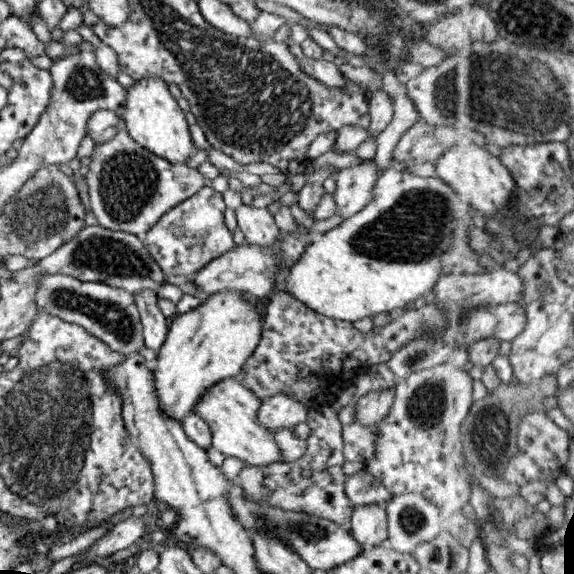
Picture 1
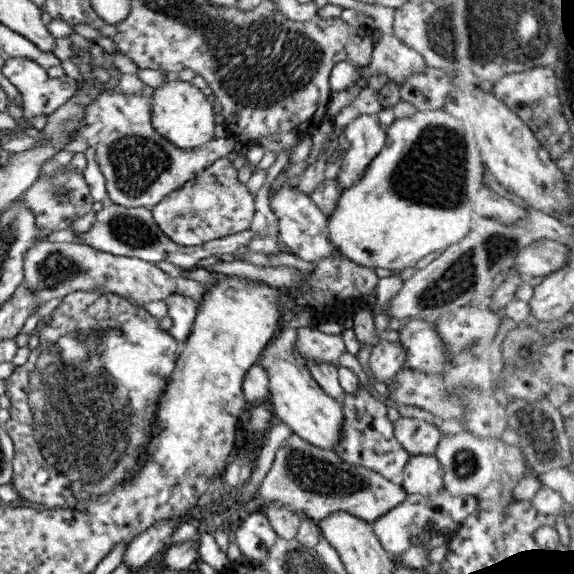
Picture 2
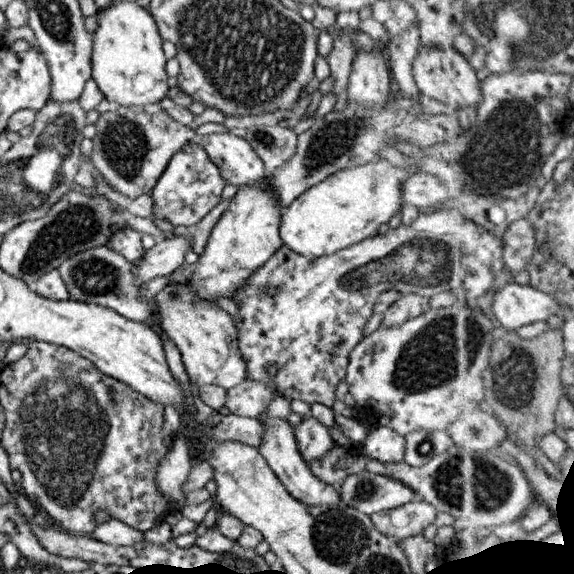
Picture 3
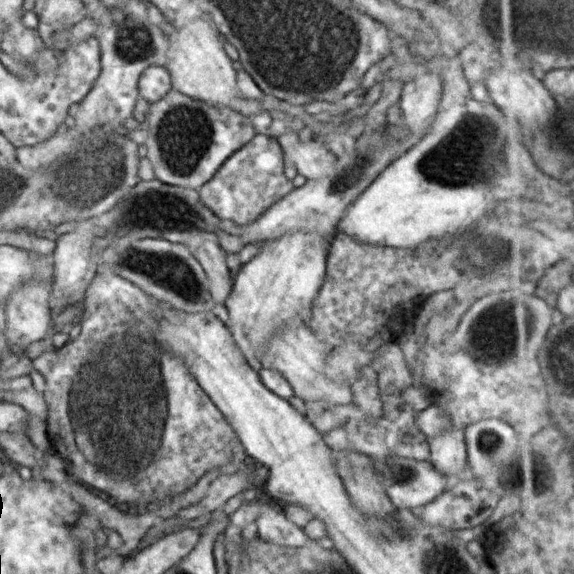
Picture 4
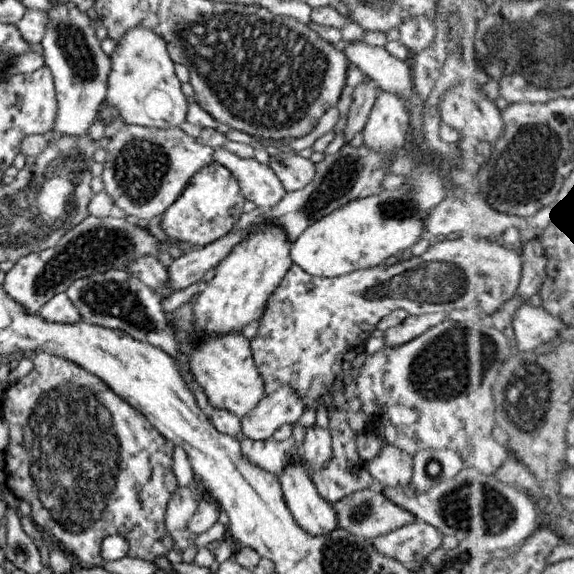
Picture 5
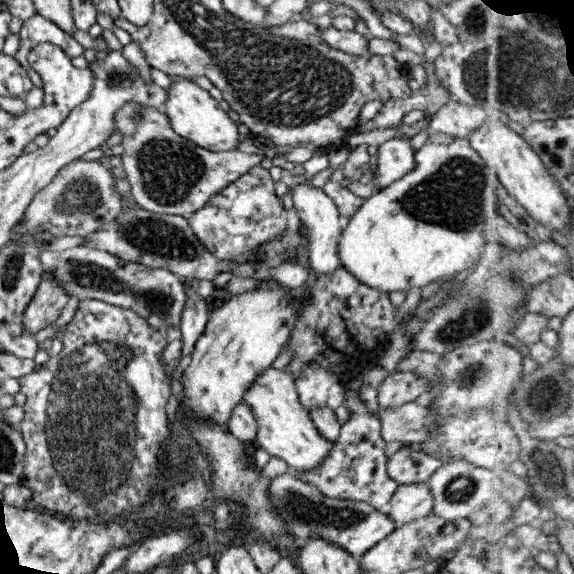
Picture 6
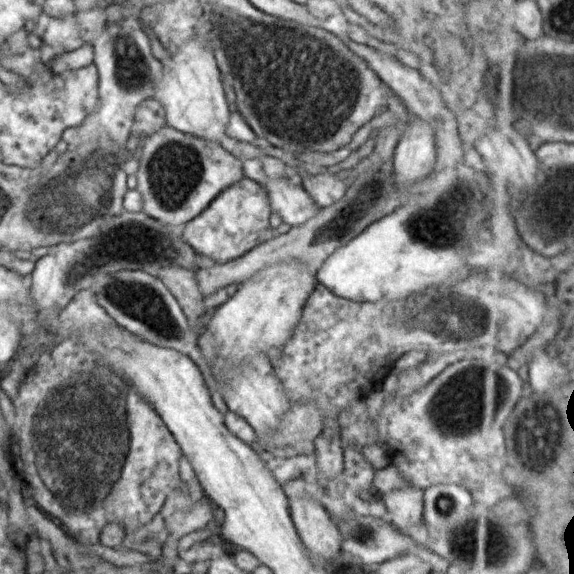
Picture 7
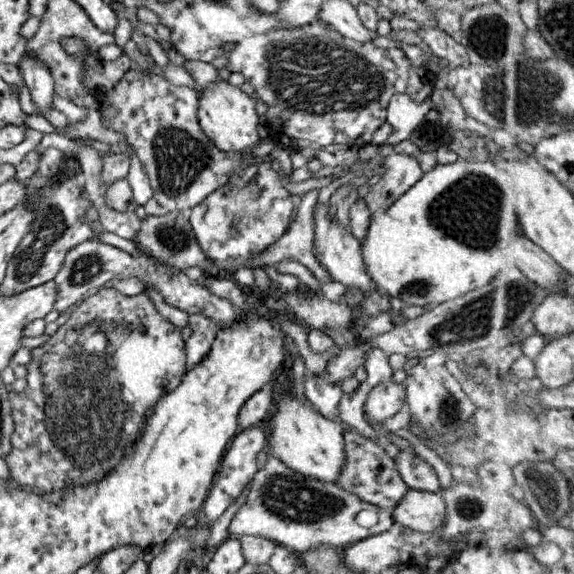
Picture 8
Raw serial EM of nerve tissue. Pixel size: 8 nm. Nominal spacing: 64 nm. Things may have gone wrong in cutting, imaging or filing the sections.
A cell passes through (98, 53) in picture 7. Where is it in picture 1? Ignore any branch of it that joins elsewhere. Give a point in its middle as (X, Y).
(80, 85)

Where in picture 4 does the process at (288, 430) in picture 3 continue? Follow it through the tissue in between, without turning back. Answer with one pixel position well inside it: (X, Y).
(355, 470)

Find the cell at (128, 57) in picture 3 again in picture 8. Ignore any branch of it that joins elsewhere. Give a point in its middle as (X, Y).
(225, 114)

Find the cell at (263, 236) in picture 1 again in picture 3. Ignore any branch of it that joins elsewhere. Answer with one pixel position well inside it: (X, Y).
(240, 165)

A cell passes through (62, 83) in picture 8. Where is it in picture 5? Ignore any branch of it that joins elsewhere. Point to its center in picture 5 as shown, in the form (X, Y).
(6, 39)

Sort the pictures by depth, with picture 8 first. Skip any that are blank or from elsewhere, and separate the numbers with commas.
8, 2, 6, 1, 4, 7, 5, 3

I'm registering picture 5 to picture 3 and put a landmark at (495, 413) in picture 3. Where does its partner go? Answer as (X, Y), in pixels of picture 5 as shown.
(507, 435)

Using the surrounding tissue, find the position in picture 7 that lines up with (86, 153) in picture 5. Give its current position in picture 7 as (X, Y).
(125, 149)

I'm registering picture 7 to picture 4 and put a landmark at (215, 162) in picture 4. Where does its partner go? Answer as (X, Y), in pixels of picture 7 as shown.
(202, 200)

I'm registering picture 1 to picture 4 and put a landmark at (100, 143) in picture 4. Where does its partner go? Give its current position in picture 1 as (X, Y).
(45, 182)

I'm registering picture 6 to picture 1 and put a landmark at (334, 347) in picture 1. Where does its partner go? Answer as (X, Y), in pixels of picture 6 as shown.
(368, 323)

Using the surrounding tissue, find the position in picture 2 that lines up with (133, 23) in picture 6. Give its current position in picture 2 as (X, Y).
(111, 23)

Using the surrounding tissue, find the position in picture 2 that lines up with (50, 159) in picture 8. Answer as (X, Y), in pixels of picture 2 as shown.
(0, 170)

